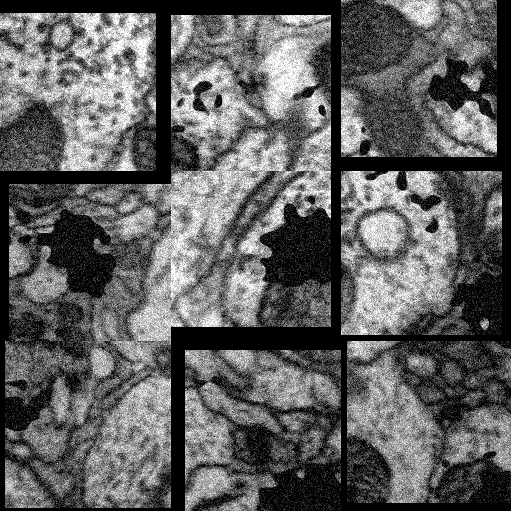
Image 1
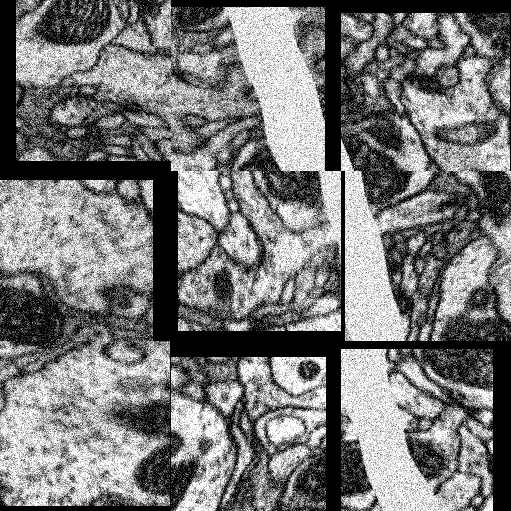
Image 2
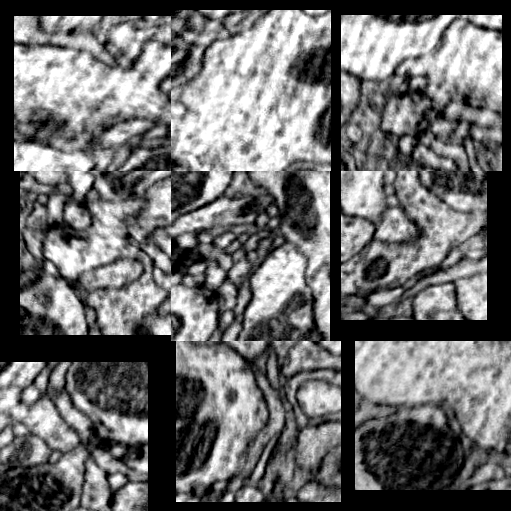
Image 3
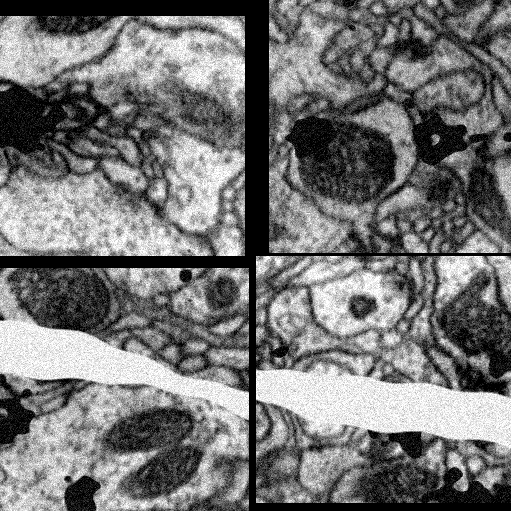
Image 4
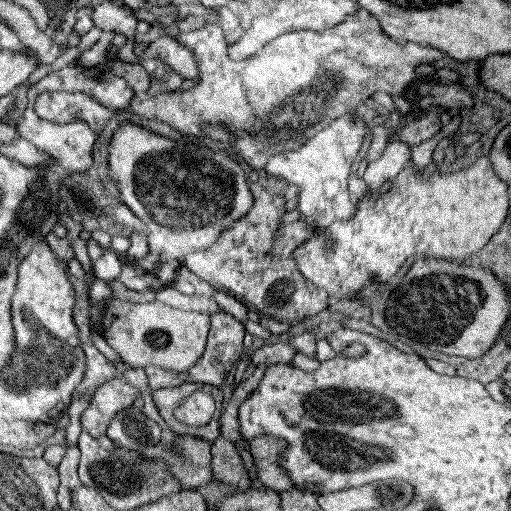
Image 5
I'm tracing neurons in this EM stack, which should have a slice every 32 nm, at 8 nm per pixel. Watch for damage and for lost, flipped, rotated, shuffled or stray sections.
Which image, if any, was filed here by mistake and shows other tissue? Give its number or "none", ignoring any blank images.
1

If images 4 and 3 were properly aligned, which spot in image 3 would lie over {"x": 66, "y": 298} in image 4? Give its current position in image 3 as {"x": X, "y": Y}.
{"x": 415, "y": 459}

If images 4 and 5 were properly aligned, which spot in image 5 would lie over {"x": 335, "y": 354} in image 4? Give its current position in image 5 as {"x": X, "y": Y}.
{"x": 185, "y": 388}

